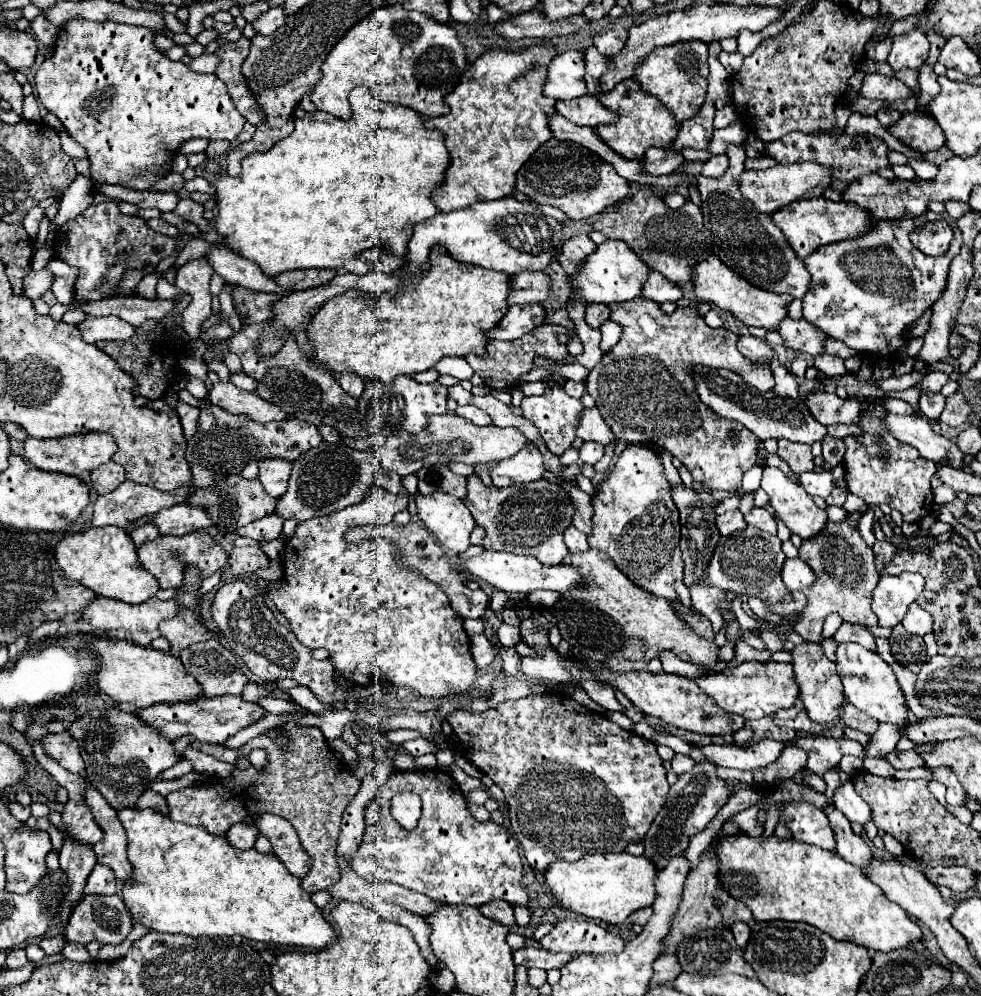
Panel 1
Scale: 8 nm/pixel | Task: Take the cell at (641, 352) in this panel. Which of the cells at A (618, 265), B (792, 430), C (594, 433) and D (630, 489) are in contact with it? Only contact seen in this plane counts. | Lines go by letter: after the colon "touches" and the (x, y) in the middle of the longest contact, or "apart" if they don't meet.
A: touches (624, 300)
B: touches (714, 410)
C: touches (605, 422)
D: touches (639, 442)

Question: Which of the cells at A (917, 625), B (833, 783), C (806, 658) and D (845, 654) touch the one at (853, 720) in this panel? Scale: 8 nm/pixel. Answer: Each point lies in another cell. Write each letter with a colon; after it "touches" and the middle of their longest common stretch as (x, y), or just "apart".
A: apart
B: apart
C: touches (840, 710)
D: touches (862, 711)

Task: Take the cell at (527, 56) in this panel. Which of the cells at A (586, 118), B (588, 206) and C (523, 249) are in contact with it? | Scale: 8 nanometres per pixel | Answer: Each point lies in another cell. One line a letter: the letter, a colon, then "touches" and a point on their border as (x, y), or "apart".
A: touches (555, 107)
B: touches (527, 160)
C: touches (472, 204)

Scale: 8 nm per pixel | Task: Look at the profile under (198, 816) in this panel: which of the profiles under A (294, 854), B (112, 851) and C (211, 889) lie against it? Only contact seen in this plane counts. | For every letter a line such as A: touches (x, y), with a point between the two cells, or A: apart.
A: touches (295, 832)
B: apart
C: touches (195, 824)

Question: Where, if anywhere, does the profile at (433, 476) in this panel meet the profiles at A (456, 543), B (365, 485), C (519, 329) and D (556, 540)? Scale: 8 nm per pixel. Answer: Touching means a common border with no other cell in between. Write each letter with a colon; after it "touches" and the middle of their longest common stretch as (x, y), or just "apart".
A: touches (443, 492)
B: apart
C: apart
D: touches (465, 488)

